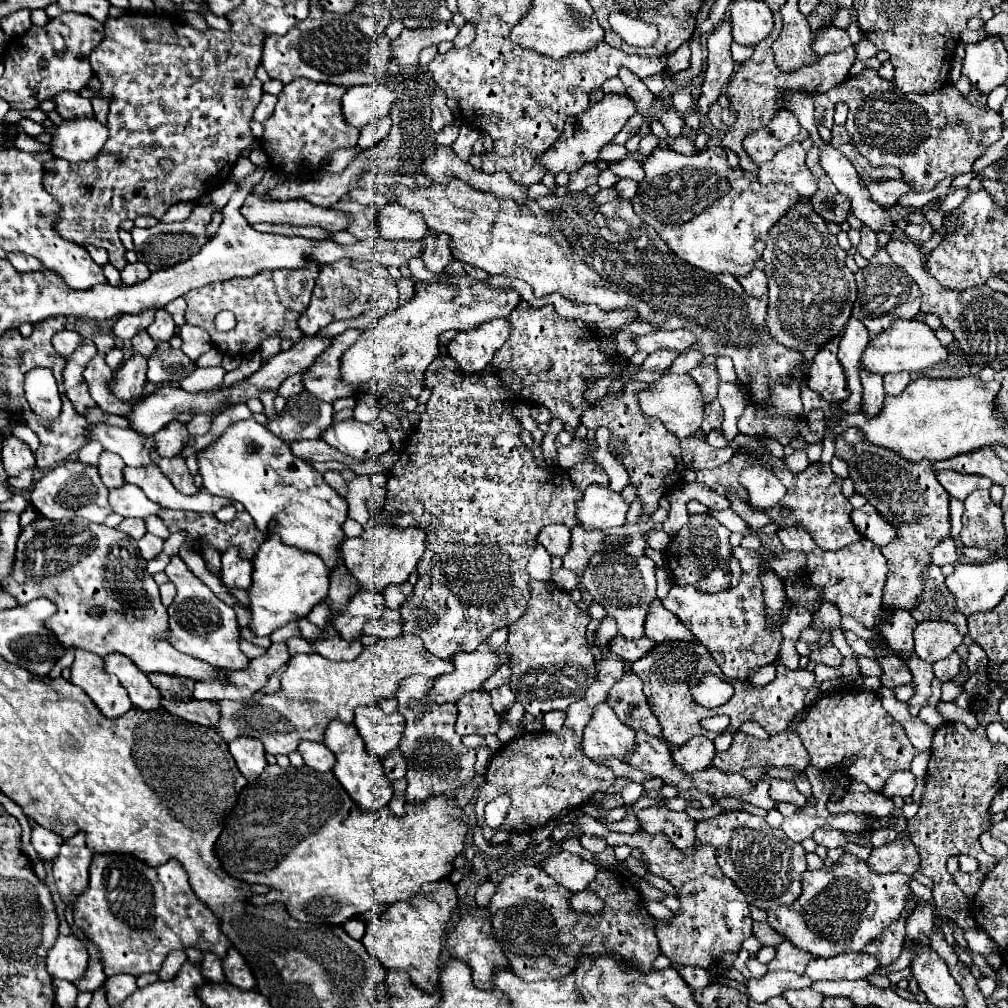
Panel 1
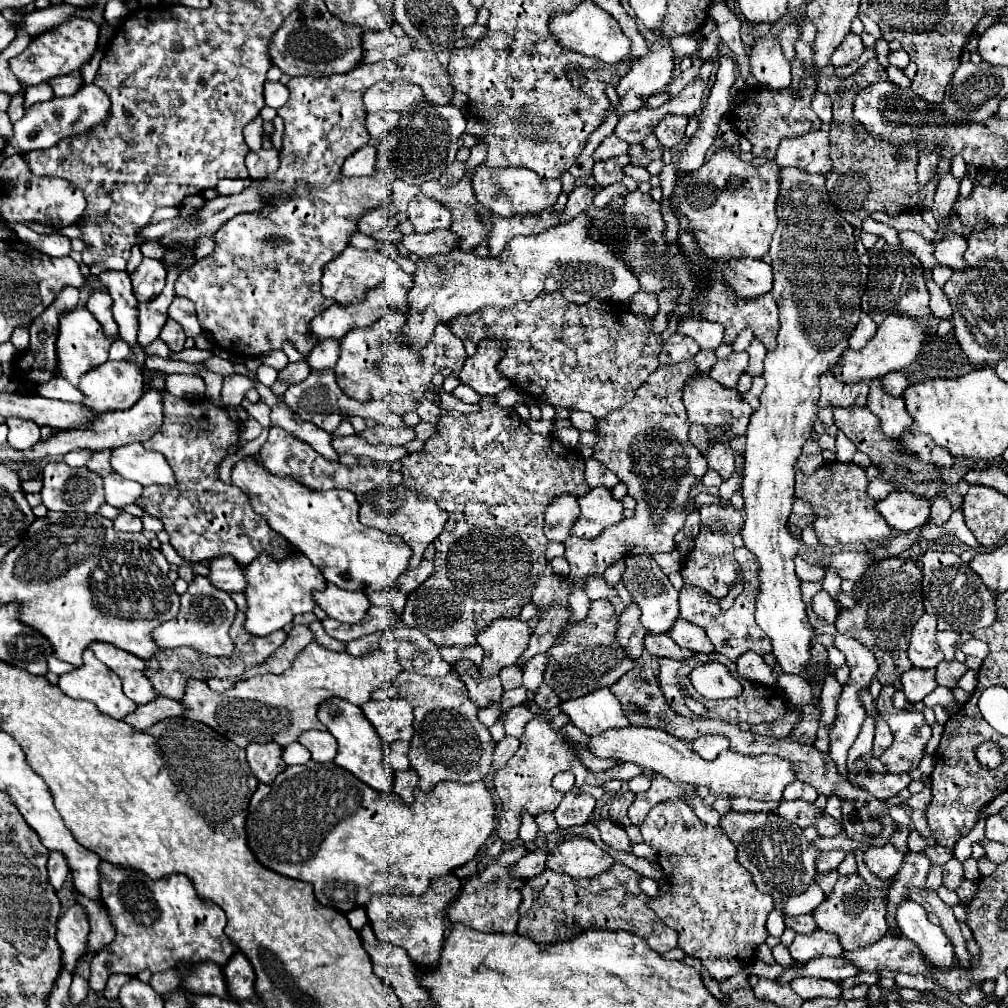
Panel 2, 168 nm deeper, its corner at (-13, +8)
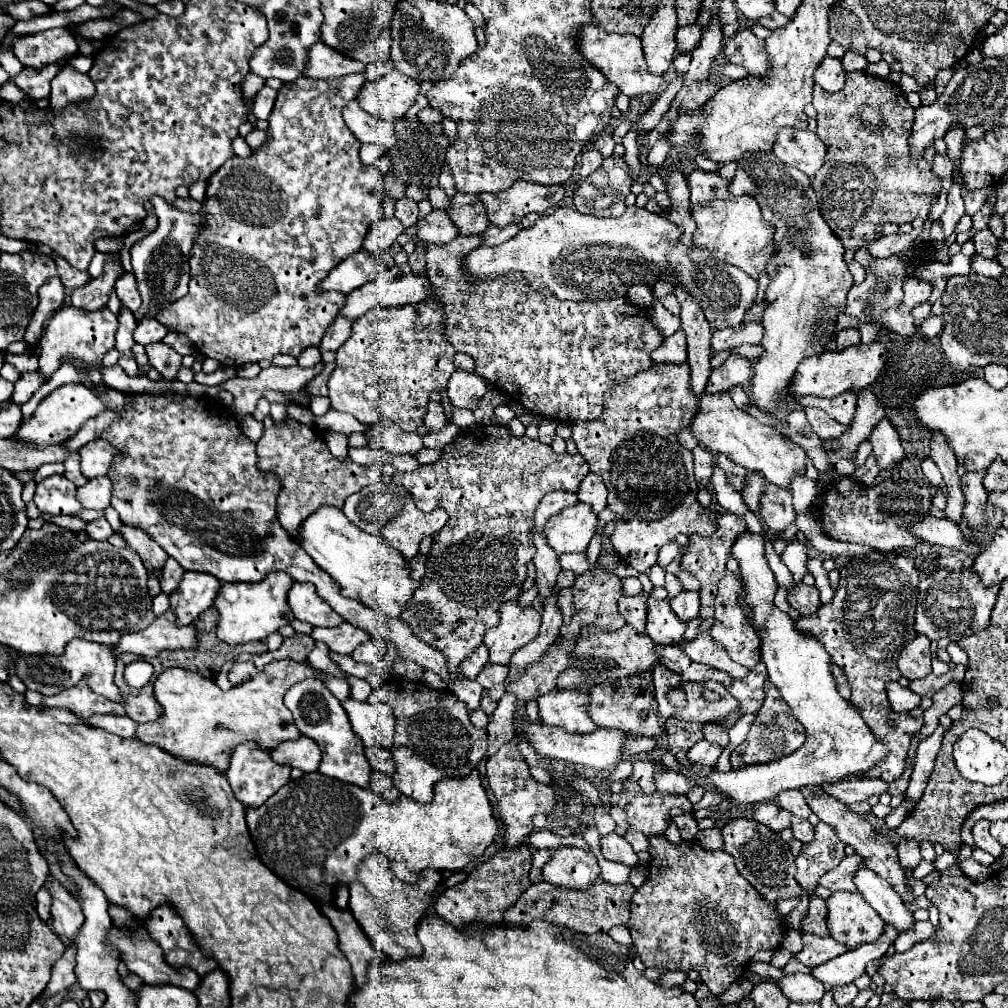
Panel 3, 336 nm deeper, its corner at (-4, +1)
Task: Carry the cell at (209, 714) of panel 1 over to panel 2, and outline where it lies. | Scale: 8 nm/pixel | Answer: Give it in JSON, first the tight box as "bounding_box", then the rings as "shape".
{"bounding_box":[124,697,184,729],"shape":[[[156,697],[154,701],[136,707],[136,711],[126,715],[124,721],[128,725],[132,725],[134,729],[148,729],[148,727],[156,725],[158,721],[164,721],[164,719],[180,715],[180,713],[184,713],[184,707],[180,701],[174,701],[168,697]]]}

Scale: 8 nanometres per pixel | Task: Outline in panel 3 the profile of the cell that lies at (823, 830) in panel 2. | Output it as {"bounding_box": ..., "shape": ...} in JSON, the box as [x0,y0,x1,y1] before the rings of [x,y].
{"bounding_box":[791,816,815,844],"shape":[[[793,816],[793,818],[791,818],[791,830],[793,830],[795,838],[801,840],[803,844],[811,842],[813,836],[815,836],[815,830],[813,830],[813,826],[809,824],[809,820],[803,820],[803,818],[795,818],[795,816]]]}

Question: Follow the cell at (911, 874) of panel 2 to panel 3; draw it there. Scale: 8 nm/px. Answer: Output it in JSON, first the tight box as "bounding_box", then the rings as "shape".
{"bounding_box":[897,840,921,872],"shape":[[[901,840],[897,844],[897,852],[899,852],[899,862],[901,868],[905,872],[911,872],[913,868],[917,868],[917,864],[921,862],[921,854],[919,854],[919,842],[917,840]]]}

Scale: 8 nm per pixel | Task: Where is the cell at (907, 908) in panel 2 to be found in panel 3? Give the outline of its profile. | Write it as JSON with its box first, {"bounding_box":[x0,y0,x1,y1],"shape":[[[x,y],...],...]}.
{"bounding_box":[855,868,915,932],"shape":[[[865,868],[865,872],[859,872],[859,876],[855,876],[855,884],[885,924],[895,926],[899,932],[907,932],[915,926],[913,912],[907,910],[903,900],[899,900],[899,894],[883,878],[875,876],[875,872]]]}

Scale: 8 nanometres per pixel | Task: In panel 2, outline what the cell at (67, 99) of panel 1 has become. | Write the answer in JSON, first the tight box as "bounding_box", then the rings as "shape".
{"bounding_box":[48,71,84,97],"shape":[[[78,71],[78,73],[68,73],[68,75],[60,75],[60,77],[52,77],[52,81],[48,81],[48,83],[50,83],[50,87],[52,87],[56,97],[68,97],[68,95],[74,95],[82,87],[84,79],[82,79],[82,75]]]}

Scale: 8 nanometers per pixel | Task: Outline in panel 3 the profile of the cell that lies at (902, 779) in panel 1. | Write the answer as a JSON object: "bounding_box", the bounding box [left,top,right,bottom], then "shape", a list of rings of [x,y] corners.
{"bounding_box":[823,778,887,804],"shape":[[[865,778],[865,780],[845,780],[845,782],[835,782],[835,784],[823,784],[823,790],[835,796],[837,800],[845,804],[855,804],[869,800],[871,796],[881,796],[887,792],[887,782],[881,778]]]}

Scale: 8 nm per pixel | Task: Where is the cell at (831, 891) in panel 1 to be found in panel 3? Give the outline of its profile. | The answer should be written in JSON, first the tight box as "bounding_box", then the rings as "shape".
{"bounding_box":[827,892,885,948],"shape":[[[859,892],[831,894],[827,900],[827,910],[829,936],[847,948],[875,942],[885,930],[879,914],[863,900]]]}

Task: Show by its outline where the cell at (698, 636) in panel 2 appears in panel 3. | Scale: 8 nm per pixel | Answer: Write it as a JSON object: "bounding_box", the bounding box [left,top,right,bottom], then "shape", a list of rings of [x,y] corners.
{"bounding_box":[679,632,747,680],"shape":[[[701,632],[695,640],[681,640],[679,648],[683,650],[683,654],[687,654],[693,662],[701,662],[707,664],[715,670],[723,670],[727,672],[731,678],[741,680],[743,676],[747,676],[747,668],[743,668],[741,664],[735,664],[725,652],[723,648],[719,648],[719,644],[715,644],[709,636],[709,632]]]}

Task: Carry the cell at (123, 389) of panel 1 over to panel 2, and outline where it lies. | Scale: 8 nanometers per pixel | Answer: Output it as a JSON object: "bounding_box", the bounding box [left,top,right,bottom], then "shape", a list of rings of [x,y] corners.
{"bounding_box":[78,361,146,415],"shape":[[[106,361],[104,365],[84,373],[84,377],[78,383],[78,391],[82,391],[84,395],[82,405],[92,409],[96,415],[130,409],[142,397],[144,389],[146,389],[146,377],[142,375],[142,367],[128,361]]]}

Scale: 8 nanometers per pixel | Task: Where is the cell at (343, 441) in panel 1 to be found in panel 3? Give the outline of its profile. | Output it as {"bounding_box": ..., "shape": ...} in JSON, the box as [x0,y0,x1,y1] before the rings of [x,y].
{"bounding_box":[367,426,423,454],"shape":[[[375,426],[367,430],[371,446],[393,454],[415,454],[423,448],[417,432],[403,432],[397,426]]]}

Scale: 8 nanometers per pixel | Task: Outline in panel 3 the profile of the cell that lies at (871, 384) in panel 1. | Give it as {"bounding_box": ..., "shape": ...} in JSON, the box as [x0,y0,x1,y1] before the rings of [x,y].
{"bounding_box":[867,418,905,468],"shape":[[[881,418],[867,442],[873,446],[873,454],[877,456],[877,464],[881,468],[891,466],[895,460],[903,460],[905,452],[901,446],[901,438],[897,428],[889,418]]]}

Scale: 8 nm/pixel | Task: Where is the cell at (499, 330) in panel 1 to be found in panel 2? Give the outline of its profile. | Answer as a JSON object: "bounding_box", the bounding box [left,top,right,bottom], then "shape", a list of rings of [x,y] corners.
{"bounding_box":[458,339,512,397],"shape":[[[488,339],[480,341],[476,355],[464,361],[464,367],[458,375],[460,383],[472,387],[480,395],[490,397],[510,387],[512,383],[506,377],[502,377],[502,373],[498,373],[496,369],[496,363],[504,355],[504,345],[502,347],[500,345],[502,345],[500,341],[488,341]]]}

